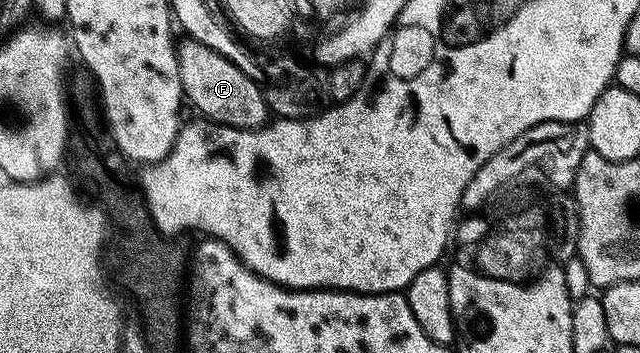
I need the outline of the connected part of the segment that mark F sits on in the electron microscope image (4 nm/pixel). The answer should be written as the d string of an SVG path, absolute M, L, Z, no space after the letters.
M188 38L182 41L177 44L181 90L184 99L188 103L190 100L204 119L232 128L259 128L270 119L265 93L257 80L247 78L239 66L232 64L223 54L211 50L211 46L203 46L203 42Z

